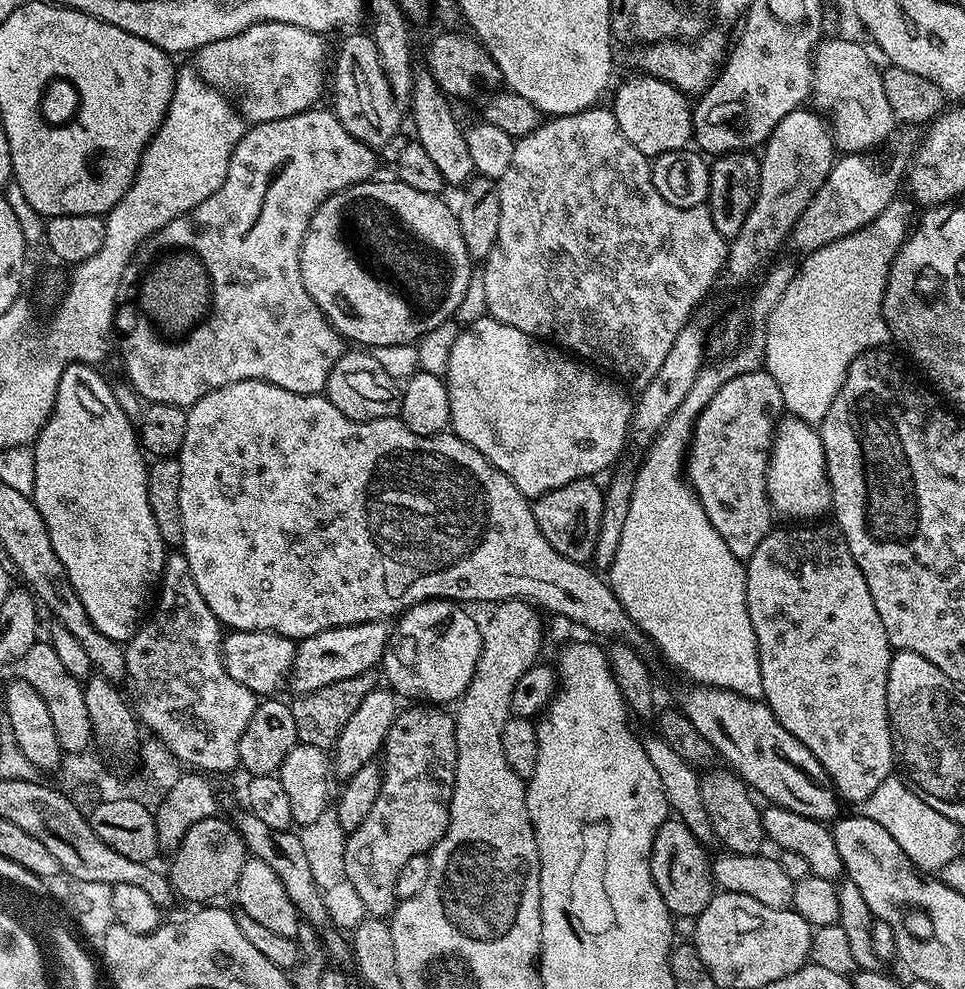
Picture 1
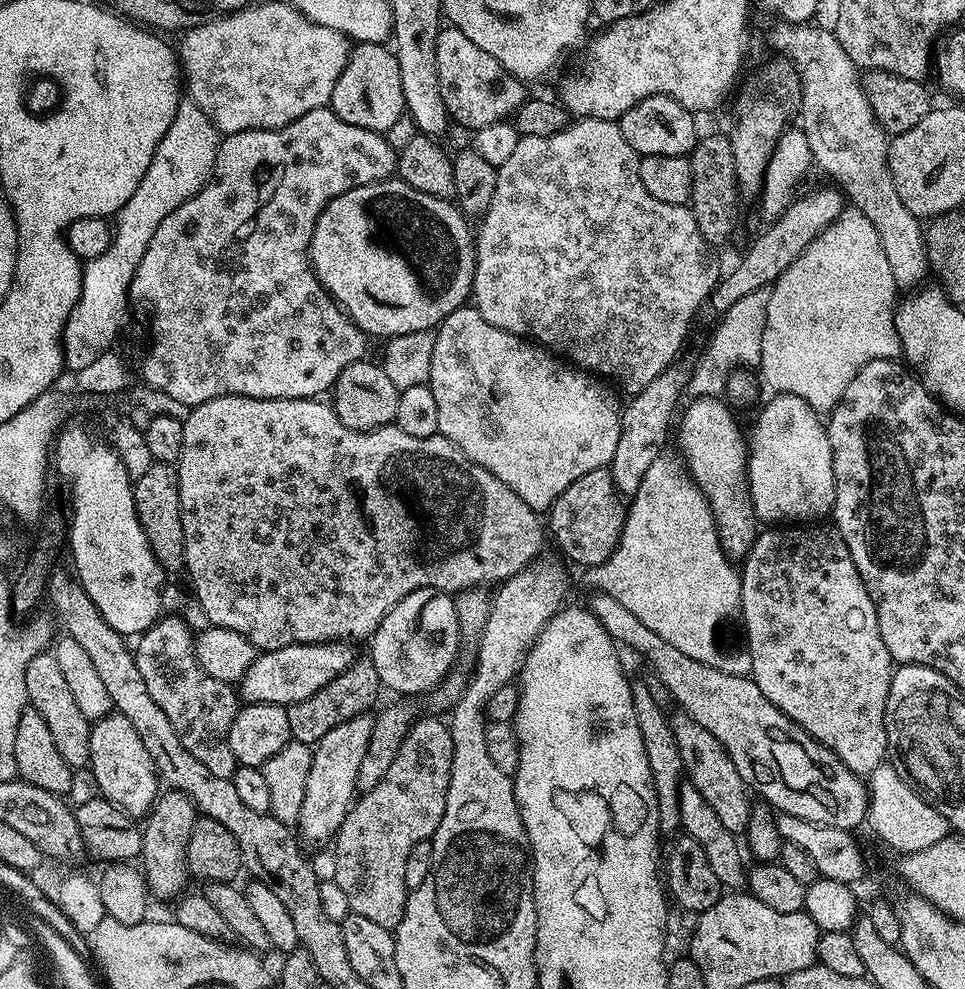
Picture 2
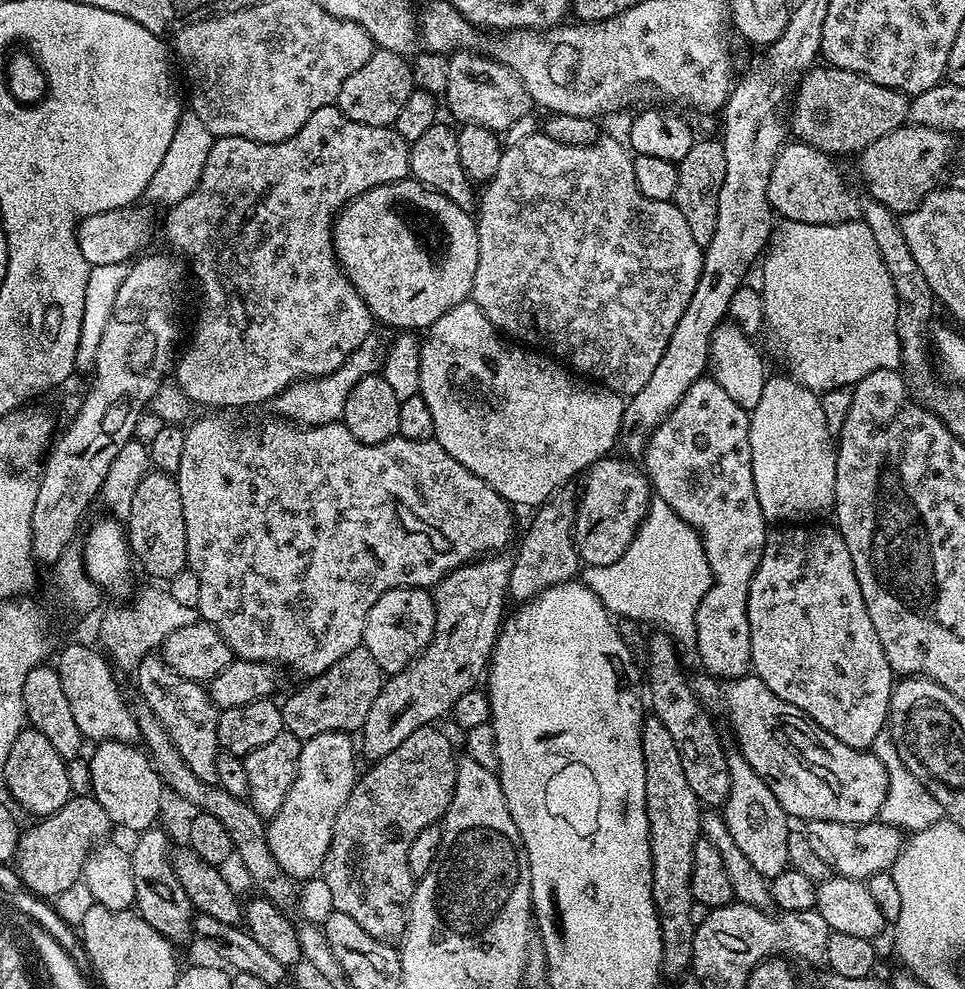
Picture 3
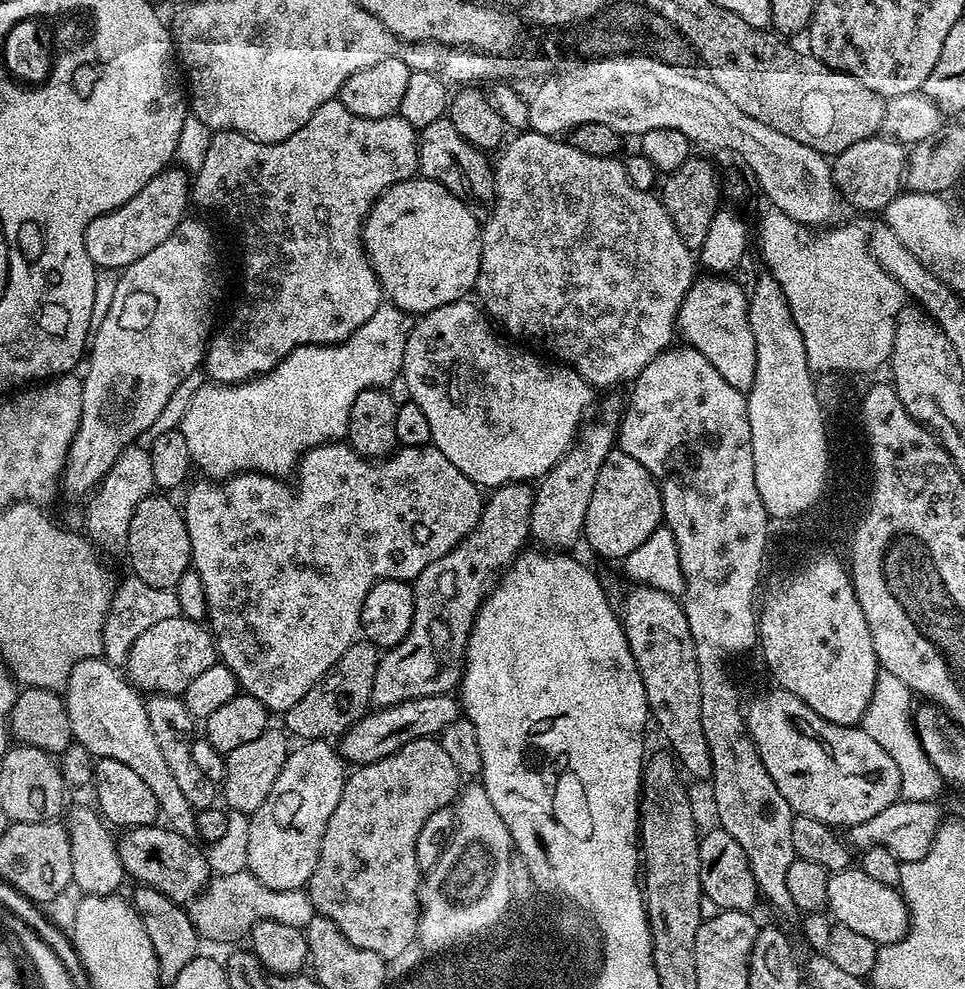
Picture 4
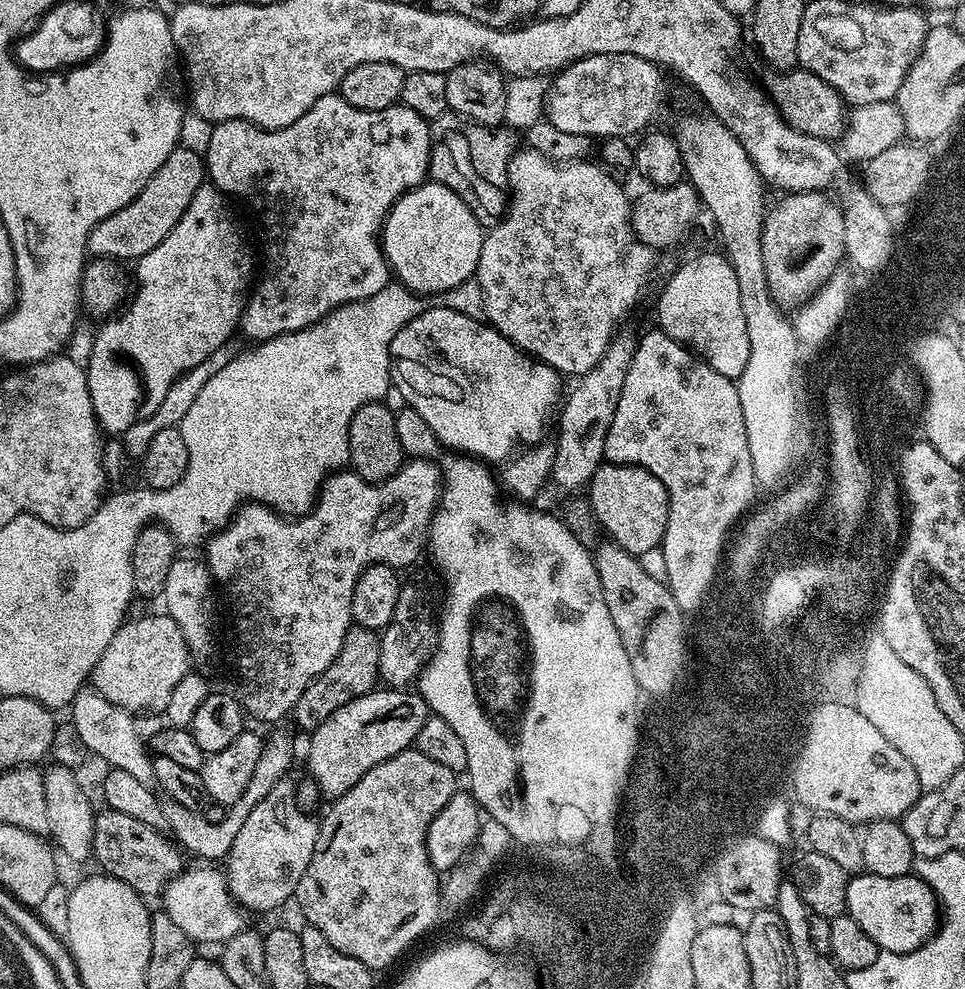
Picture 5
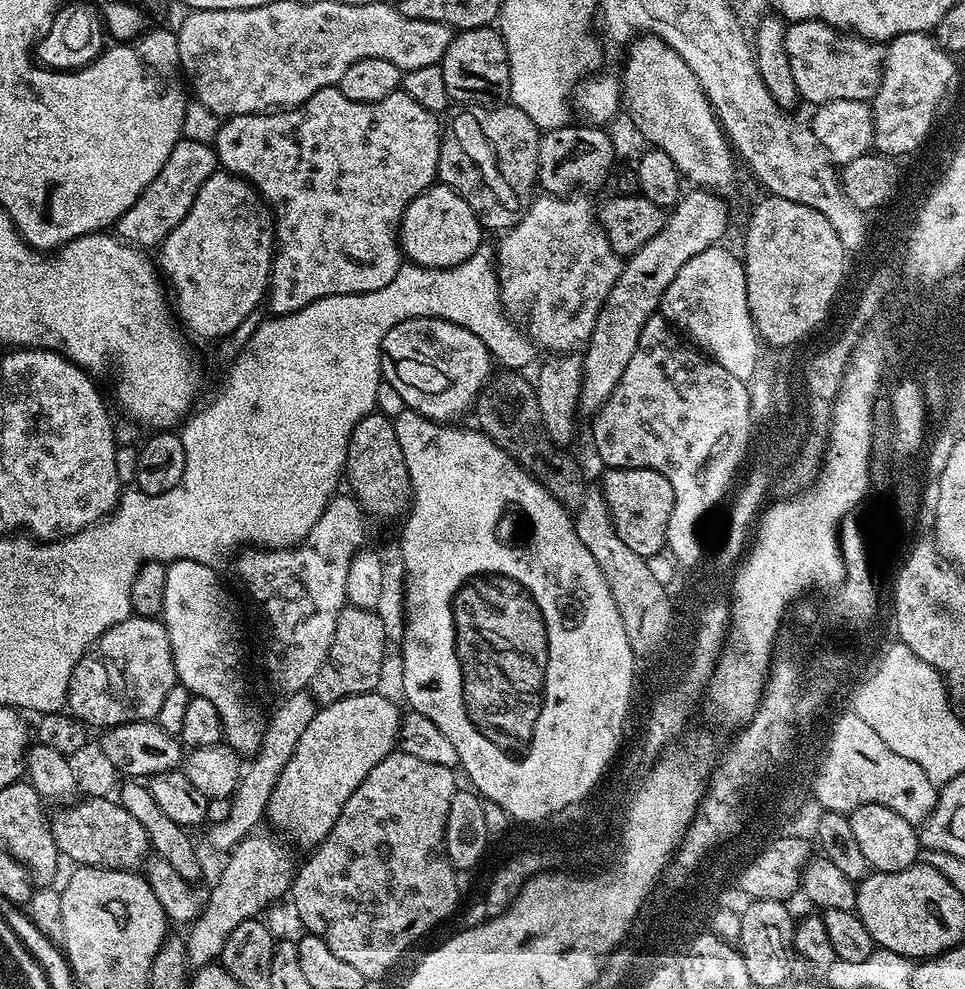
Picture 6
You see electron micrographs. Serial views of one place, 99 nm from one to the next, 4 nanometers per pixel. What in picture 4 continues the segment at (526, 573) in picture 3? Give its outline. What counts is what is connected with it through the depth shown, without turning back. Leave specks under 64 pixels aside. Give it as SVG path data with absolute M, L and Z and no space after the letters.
M616 394L605 395L608 397L604 400L604 417L593 428L585 427L577 435L568 453L535 485L530 518L531 539L537 540L540 543L537 545L545 549L572 550L576 539L581 539L586 522L586 506L590 506L590 494L594 494L598 470L602 470L618 440L618 417L622 412L622 400L612 395Z

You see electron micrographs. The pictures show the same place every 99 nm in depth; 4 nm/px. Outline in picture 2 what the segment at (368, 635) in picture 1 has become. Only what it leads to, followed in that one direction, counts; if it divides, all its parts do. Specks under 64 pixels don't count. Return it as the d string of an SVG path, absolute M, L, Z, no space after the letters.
M333 642L330 644L292 644L290 647L261 651L254 662L250 662L250 670L246 670L246 674L242 674L242 678L238 682L239 699L244 704L270 702L285 706L306 702L306 698L318 694L318 690L322 690L322 686L326 686L326 682L332 682L338 674L342 674L342 670L346 670L351 666L352 661L357 659L358 652L352 648L355 647L348 642Z

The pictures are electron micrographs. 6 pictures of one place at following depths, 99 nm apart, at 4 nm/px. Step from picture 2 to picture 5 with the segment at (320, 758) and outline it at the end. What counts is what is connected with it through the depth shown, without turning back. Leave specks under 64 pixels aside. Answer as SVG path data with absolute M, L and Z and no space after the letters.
M292 778L279 780L274 790L270 790L270 794L266 794L266 798L262 798L262 802L258 802L250 814L246 814L246 822L242 822L242 830L238 830L238 838L234 838L234 846L230 846L228 851L226 877L233 899L249 913L272 912L287 900L289 903L296 895L298 882L302 882L302 874L306 874L306 866L310 866L310 854L314 854L319 829L317 817L312 817L300 805Z

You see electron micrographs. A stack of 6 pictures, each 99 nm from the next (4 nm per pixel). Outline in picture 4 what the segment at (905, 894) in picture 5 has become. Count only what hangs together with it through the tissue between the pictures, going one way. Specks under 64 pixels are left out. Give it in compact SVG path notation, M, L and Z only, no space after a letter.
M850 866L841 872L829 875L826 888L827 911L836 924L855 930L873 940L877 946L896 943L908 934L908 903L899 887L883 884L870 878L858 866Z

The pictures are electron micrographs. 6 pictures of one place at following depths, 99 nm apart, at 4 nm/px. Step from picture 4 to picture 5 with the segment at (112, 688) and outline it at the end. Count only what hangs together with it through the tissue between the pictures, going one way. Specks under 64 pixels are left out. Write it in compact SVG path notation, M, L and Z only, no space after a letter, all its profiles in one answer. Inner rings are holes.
M82 690L73 698L70 705L70 722L78 730L82 742L86 742L89 753L93 757L97 756L100 760L105 760L108 768L126 770L126 774L134 774L138 782L151 785L155 781L153 757L146 747L146 740L140 737L140 732L136 729L133 713L124 708L114 706L102 694L94 690ZM276 732L272 737L267 737L267 739L264 740L262 754L254 766L254 774L250 778L250 782L246 786L242 798L238 798L238 802L234 802L230 805L222 822L206 822L203 811L187 808L167 798L161 799L160 805L162 806L164 822L171 839L175 841L189 857L191 857L190 855L197 856L197 858L200 859L197 861L223 861L225 857L227 857L230 846L234 846L234 838L238 838L238 830L242 830L242 822L246 822L246 814L250 814L250 810L254 810L254 806L258 806L258 802L262 802L262 798L266 798L266 794L270 794L270 790L274 790L274 786L279 780L285 779L285 777L289 775L288 767L290 767L291 764L291 738L284 732Z

